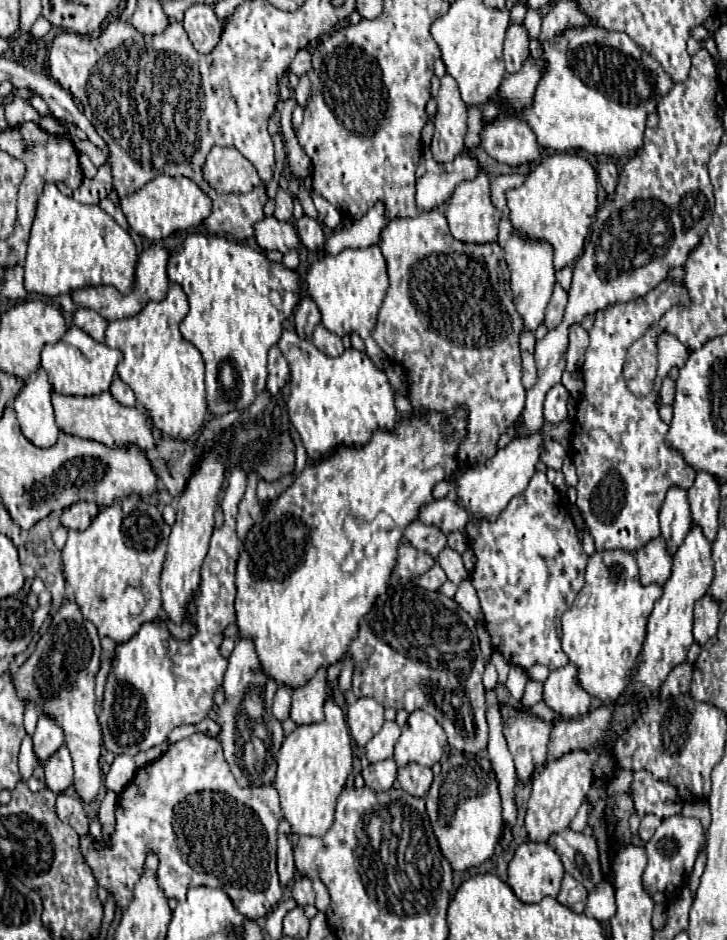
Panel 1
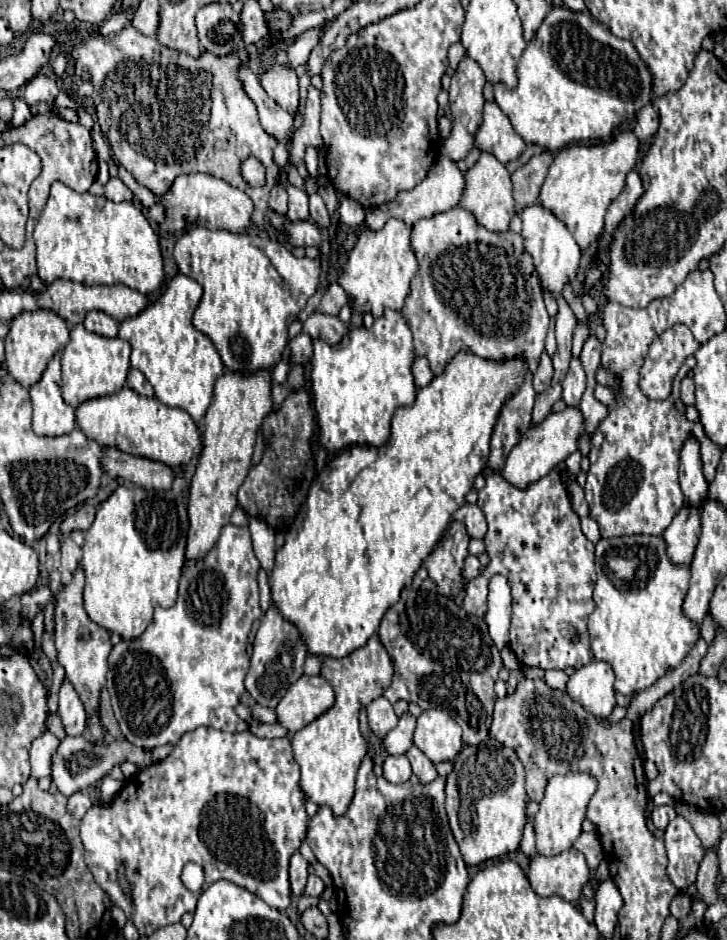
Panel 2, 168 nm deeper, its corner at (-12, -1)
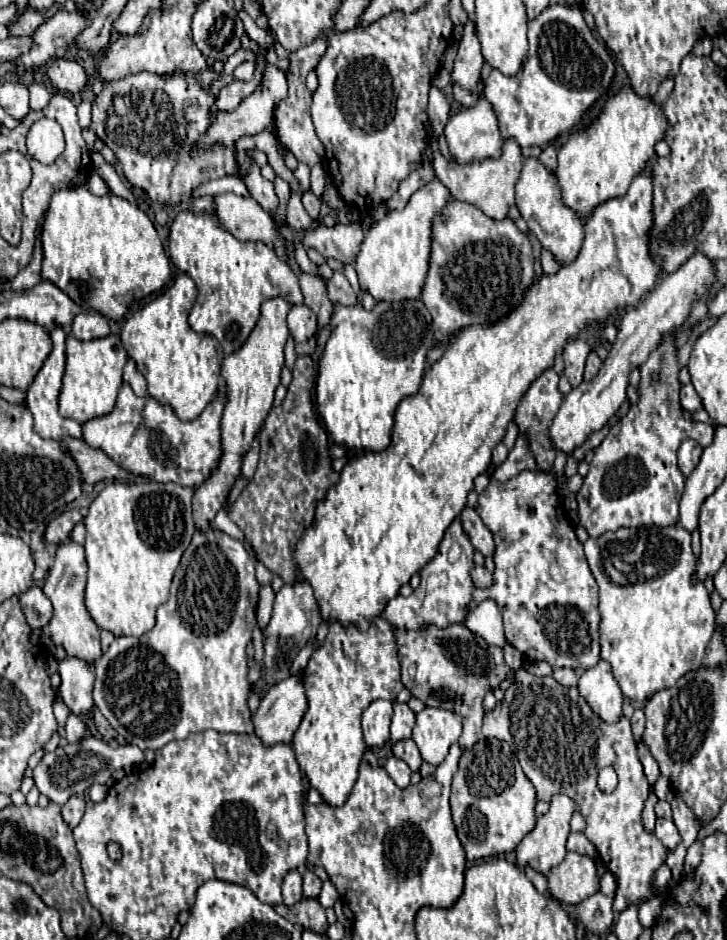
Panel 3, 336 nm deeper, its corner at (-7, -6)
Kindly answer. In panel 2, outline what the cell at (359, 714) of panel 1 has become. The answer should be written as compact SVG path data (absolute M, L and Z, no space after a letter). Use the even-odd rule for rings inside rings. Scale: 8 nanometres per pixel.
M377 697L369 707L367 707L367 721L371 731L377 737L385 737L395 725L397 725L397 715L393 711L393 705L385 697Z

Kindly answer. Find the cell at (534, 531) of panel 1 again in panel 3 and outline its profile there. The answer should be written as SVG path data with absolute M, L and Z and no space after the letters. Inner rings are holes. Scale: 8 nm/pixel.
M520 472L508 482L490 480L488 488L478 496L476 512L482 522L494 536L494 582L482 590L476 588L472 592L472 600L466 606L468 614L478 606L478 602L486 600L486 596L494 596L498 606L504 612L504 626L508 642L532 662L548 662L552 668L590 668L600 660L600 644L598 644L598 584L588 568L582 544L574 534L574 524L568 520L556 492L554 478L550 474L538 472Z

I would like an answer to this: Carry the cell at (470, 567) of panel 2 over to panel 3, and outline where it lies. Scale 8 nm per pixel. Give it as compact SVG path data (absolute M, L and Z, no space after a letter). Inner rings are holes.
M476 566L476 568L472 568L470 576L472 576L472 582L474 582L476 588L486 588L486 586L492 584L492 574L490 574L484 566Z

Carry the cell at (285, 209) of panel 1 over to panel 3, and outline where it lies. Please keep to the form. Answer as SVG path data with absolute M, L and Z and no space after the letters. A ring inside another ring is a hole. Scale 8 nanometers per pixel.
M296 192L290 194L288 206L286 206L286 222L294 230L308 230L314 224L314 220L306 214L306 210L302 206L300 194L296 194Z

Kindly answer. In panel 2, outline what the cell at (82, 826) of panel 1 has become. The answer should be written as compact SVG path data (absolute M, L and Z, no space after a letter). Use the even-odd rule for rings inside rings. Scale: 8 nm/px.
M75 793L75 795L71 795L71 797L69 797L67 811L69 811L69 813L73 813L73 817L81 819L81 817L87 813L87 809L89 809L89 807L91 807L91 799L89 799L85 793Z

